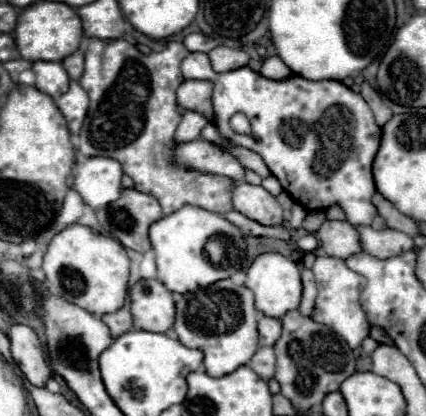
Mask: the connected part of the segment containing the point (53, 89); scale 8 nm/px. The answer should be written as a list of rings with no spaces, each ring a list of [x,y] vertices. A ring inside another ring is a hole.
[[[33,62],[33,72],[37,76],[37,88],[53,100],[59,100],[67,92],[69,74],[61,62]]]

